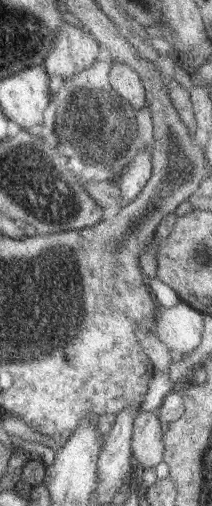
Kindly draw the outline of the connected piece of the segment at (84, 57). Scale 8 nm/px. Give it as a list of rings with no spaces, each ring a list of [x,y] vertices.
[[[63,22],[55,34],[55,44],[42,65],[51,77],[71,78],[95,65],[101,49],[89,32]]]

